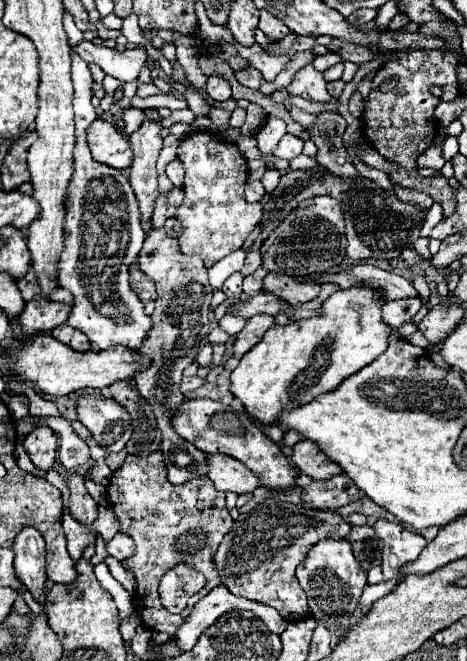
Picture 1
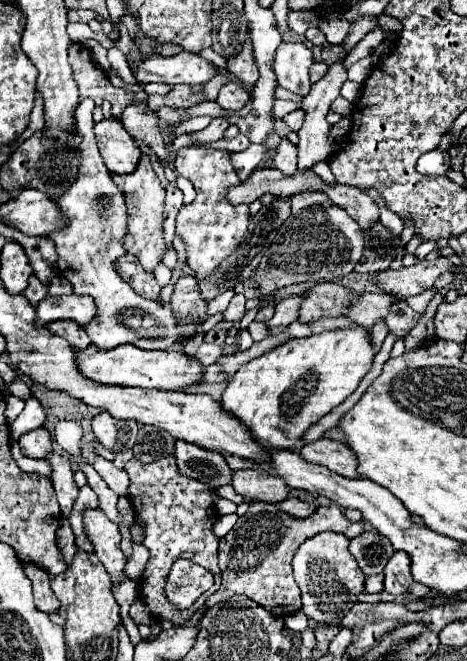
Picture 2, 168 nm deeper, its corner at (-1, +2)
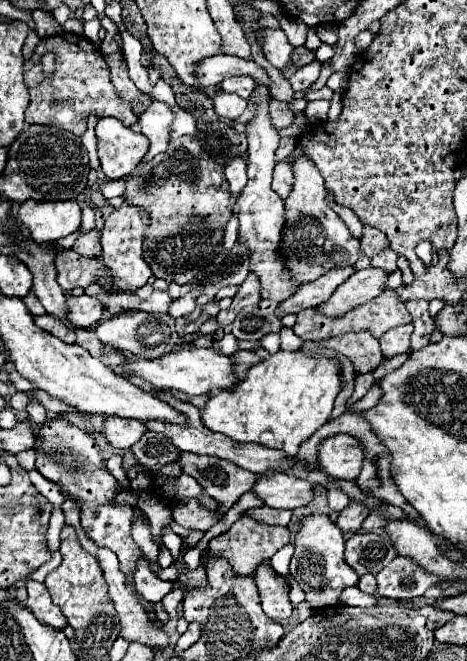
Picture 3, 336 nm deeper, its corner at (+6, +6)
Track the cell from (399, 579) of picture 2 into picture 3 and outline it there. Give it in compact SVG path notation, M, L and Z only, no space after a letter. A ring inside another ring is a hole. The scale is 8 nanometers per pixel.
M397 556L387 568L377 574L377 596L399 602L411 602L421 598L427 588L437 586L437 576L421 570L417 562L405 556Z

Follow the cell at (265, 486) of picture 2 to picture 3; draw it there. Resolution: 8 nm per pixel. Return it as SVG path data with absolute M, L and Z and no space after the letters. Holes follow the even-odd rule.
M275 474L269 480L257 480L253 492L271 508L295 510L307 506L313 500L315 486L305 482L303 478L295 478L291 474Z

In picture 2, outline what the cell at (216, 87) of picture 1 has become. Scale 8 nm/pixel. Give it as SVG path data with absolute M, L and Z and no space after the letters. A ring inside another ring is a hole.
M226 82L222 88L220 88L220 94L216 98L216 102L220 104L220 108L226 108L226 110L240 110L244 108L244 104L248 102L250 94L242 88L238 88L234 82Z

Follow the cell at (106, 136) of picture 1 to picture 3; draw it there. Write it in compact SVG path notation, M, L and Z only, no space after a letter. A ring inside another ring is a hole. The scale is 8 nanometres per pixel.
M103 118L97 122L95 132L99 140L101 170L109 180L129 176L149 150L149 140L117 122L117 118Z

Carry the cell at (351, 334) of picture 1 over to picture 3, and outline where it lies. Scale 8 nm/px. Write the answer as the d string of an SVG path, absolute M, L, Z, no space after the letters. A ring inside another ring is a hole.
M275 352L253 366L235 390L213 392L203 408L201 420L213 430L227 434L235 442L255 442L279 448L287 458L295 458L299 446L313 436L329 418L333 400L339 394L341 372L335 360L307 356L305 352Z

